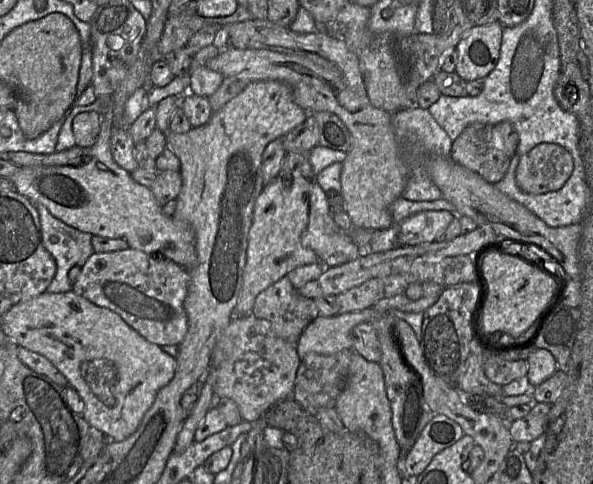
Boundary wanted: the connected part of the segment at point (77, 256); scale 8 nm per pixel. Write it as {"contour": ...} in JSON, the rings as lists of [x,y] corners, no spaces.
{"contour":[[[34,204],[40,218],[43,245],[56,263],[55,276],[46,292],[70,291],[72,287],[68,272],[73,266],[81,268],[95,252],[91,243],[93,235],[62,222],[44,205]]]}

